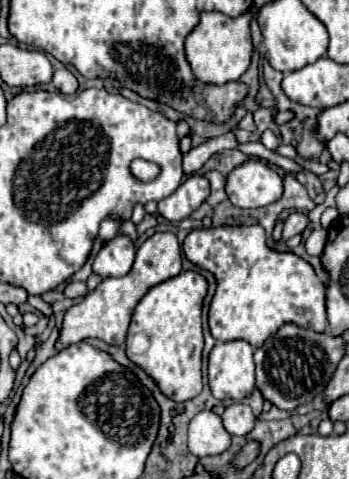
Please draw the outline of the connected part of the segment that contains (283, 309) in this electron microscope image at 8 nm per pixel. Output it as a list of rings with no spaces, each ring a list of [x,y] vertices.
[[[260,225],[190,231],[184,239],[184,253],[194,265],[212,271],[218,281],[218,289],[208,311],[208,325],[214,339],[244,339],[252,347],[260,347],[288,321],[316,333],[326,331],[324,283],[302,257],[290,251],[272,251],[266,245],[266,235]]]

